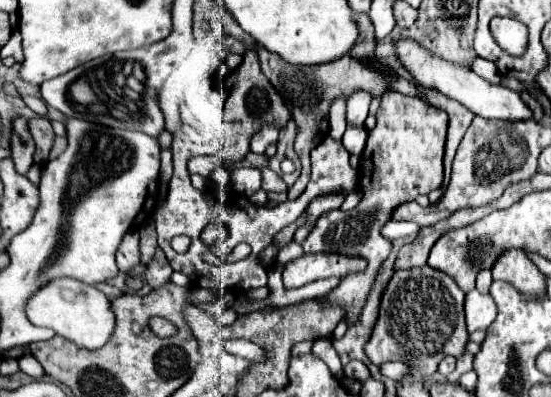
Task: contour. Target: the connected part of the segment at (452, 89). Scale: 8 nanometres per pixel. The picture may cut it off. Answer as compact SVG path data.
M401 39L397 43L397 53L399 53L401 63L411 71L411 75L423 87L437 89L439 93L463 103L475 115L481 115L481 117L487 117L487 119L505 119L505 121L527 121L527 119L533 119L533 111L525 105L525 101L519 97L519 93L515 93L515 91L511 91L507 87L501 87L501 85L489 85L485 79L481 79L471 69L451 65L451 63L431 55L429 51L419 47L415 41Z

